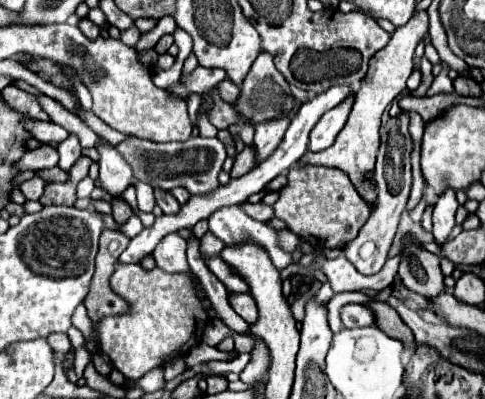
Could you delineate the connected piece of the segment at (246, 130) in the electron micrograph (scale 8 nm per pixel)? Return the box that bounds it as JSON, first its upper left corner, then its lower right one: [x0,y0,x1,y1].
[228,122,254,146]

